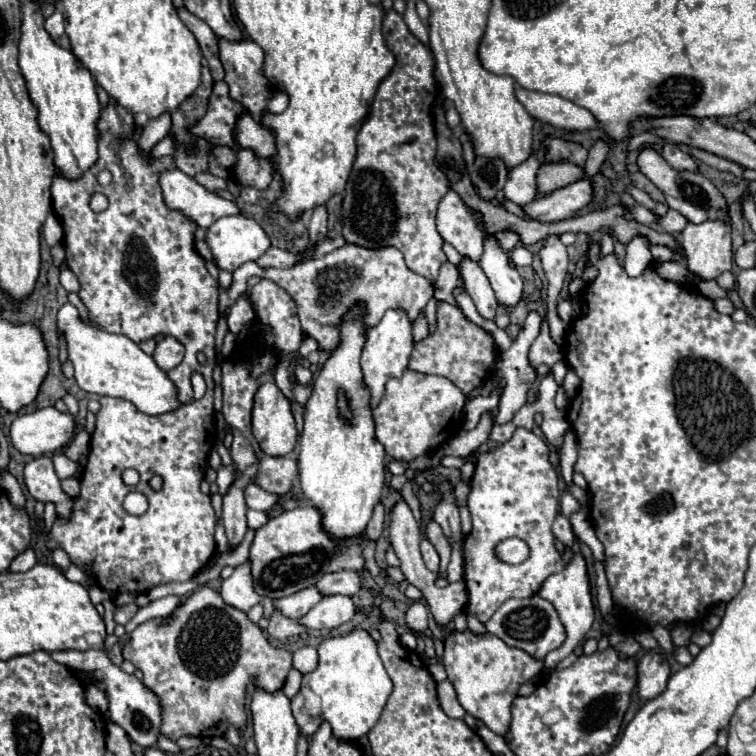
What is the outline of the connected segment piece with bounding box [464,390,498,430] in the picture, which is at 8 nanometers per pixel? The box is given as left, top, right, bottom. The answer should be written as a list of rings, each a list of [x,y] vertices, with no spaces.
[[[498,390],[492,392],[492,396],[474,396],[466,402],[464,412],[466,412],[466,420],[464,420],[464,428],[472,430],[476,428],[480,416],[484,412],[492,412],[498,408]]]

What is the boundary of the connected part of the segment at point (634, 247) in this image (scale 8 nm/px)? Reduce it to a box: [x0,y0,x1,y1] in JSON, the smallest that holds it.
[624,236,652,276]

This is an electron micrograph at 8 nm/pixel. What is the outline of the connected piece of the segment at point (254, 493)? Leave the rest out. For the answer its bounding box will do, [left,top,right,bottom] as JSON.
[246,484,280,510]

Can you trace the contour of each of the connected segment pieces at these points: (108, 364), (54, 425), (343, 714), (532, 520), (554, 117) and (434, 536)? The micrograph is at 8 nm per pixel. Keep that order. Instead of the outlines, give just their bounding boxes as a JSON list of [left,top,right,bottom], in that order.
[[58,302,180,416],[10,408,76,456],[292,628,392,742],[464,428,564,622],[516,88,598,132],[426,518,452,576]]

